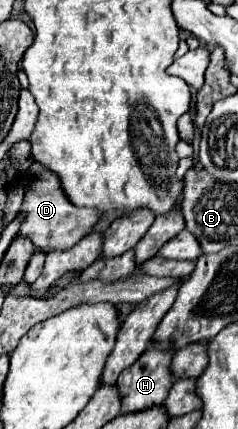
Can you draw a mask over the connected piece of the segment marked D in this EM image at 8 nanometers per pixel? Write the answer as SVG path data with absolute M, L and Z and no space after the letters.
M43 170L25 188L25 198L23 198L19 212L23 214L23 222L19 226L17 236L29 238L33 242L33 246L45 254L49 254L53 250L69 250L97 222L97 212L93 208L79 208L67 200L67 196L61 192L61 182L59 182L57 174L51 174L49 170Z

